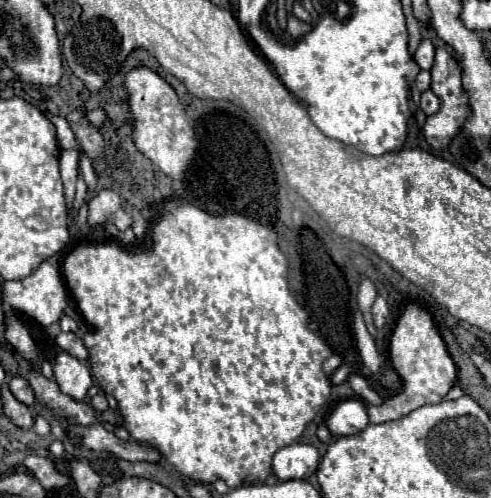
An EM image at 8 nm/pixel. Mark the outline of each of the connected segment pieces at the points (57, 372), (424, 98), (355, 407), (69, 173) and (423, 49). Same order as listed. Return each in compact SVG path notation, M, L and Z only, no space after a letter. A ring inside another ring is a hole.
M61 352L53 362L53 376L59 390L73 400L83 400L91 388L91 372L87 364L79 362L67 352Z
M427 90L421 94L421 100L419 100L419 108L425 112L425 114L435 114L439 110L439 98Z
M357 398L339 402L327 420L327 428L333 436L355 436L363 432L367 424L369 416L365 410L365 402Z
M61 150L61 158L59 158L67 206L73 204L73 196L75 196L75 182L79 174L79 154L81 154L79 150Z
M421 40L421 44L419 44L413 58L423 70L429 70L433 66L433 56L435 56L435 48L433 48L431 40Z

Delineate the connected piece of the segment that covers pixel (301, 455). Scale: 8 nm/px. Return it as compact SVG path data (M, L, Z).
M291 444L275 452L273 456L273 474L277 480L293 480L293 478L303 478L311 476L317 470L317 460L319 452L311 444Z

